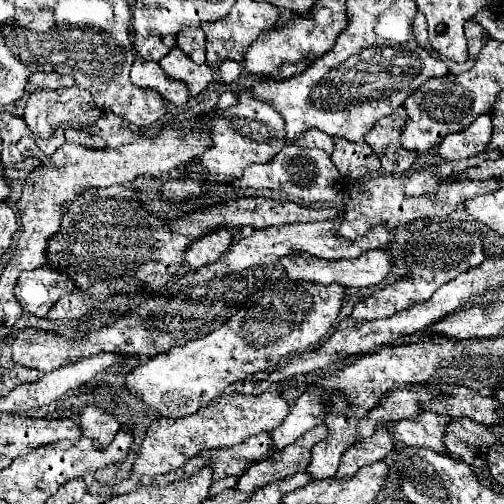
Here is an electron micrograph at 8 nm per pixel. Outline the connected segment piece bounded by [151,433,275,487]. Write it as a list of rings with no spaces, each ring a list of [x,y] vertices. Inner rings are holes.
[[[261,433],[261,435],[255,435],[255,437],[245,439],[239,445],[227,447],[227,449],[215,449],[215,451],[201,453],[199,457],[193,457],[193,461],[189,459],[181,469],[177,469],[173,473],[167,473],[165,477],[155,477],[151,481],[151,485],[159,485],[161,487],[161,485],[169,485],[173,481],[191,477],[193,473],[197,473],[205,465],[209,465],[213,469],[213,481],[219,481],[219,479],[225,479],[229,475],[243,473],[249,467],[249,463],[253,463],[259,457],[265,457],[267,459],[273,453],[275,451],[271,449],[269,435],[267,433]]]

